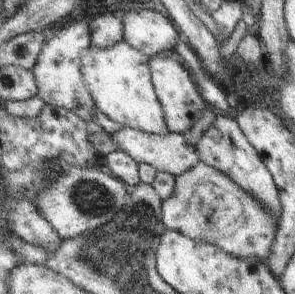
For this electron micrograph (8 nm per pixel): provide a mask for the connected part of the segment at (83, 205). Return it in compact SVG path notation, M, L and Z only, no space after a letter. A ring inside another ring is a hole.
M73 167L53 181L33 205L64 239L85 236L103 227L124 208L129 197L119 178L111 177L99 168Z

